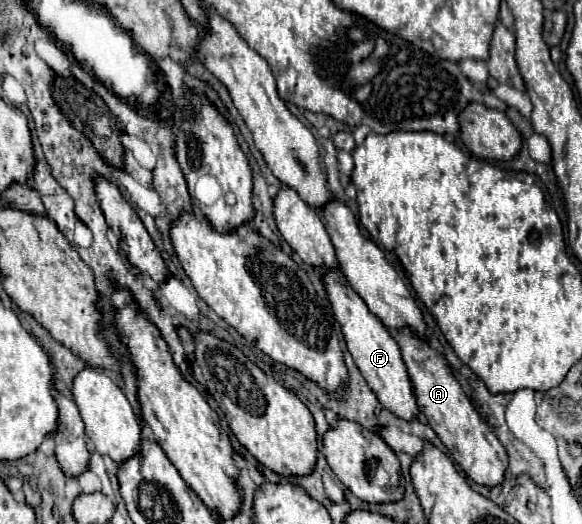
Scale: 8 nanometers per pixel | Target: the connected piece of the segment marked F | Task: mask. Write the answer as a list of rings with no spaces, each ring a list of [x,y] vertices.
[[[332,267],[324,273],[324,287],[326,287],[328,299],[330,299],[332,311],[338,319],[338,323],[342,325],[342,333],[344,333],[348,351],[354,357],[354,363],[358,365],[360,373],[364,375],[364,379],[368,381],[372,391],[378,395],[380,403],[406,421],[416,417],[420,411],[416,405],[412,383],[408,379],[408,371],[400,357],[400,347],[394,341],[394,337],[390,335],[390,329],[368,309],[368,305],[350,287],[350,283],[346,281],[344,273],[338,267]]]

